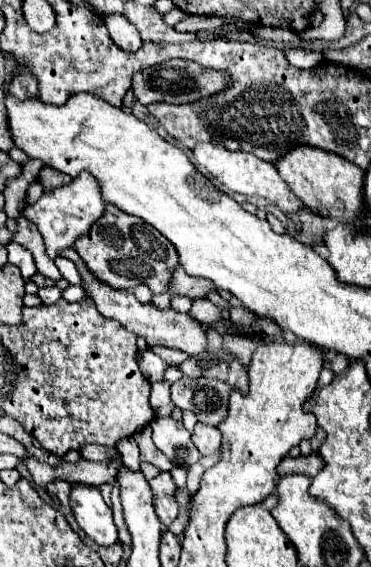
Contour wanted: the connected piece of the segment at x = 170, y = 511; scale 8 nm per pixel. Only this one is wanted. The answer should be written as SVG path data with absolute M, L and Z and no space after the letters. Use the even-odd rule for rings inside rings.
M162 472L154 480L150 480L148 484L150 484L152 496L154 496L154 510L160 518L160 522L168 528L178 516L178 502L174 498L176 484L172 482L172 476L168 472Z

